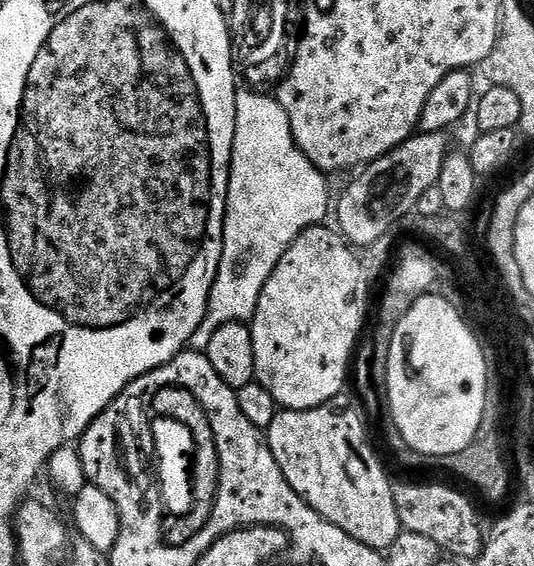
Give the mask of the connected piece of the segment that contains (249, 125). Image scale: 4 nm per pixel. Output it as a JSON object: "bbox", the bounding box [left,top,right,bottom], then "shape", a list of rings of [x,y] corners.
{"bbox":[190,87,330,353],"shape":[[[241,87],[236,93],[236,129],[232,147],[232,165],[228,175],[222,258],[218,266],[218,274],[214,278],[214,286],[210,290],[208,309],[198,330],[194,330],[192,335],[190,348],[194,352],[207,353],[210,338],[214,338],[218,326],[226,326],[230,322],[243,324],[251,321],[256,313],[258,298],[270,274],[274,274],[274,266],[278,266],[282,254],[286,254],[288,247],[307,228],[317,227],[323,221],[320,219],[330,212],[329,177],[315,168],[304,157],[302,150],[297,148],[294,134],[290,130],[290,118],[286,118],[286,110],[282,110],[279,99],[275,95],[248,88]]]}

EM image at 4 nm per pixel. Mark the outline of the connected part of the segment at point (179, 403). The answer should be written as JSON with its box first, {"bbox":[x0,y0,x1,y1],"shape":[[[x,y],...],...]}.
{"bbox":[151,387,221,546],"shape":[[[163,387],[155,396],[151,411],[179,421],[190,430],[195,442],[194,462],[192,464],[193,508],[191,508],[190,514],[177,517],[174,522],[175,525],[173,527],[171,525],[166,534],[169,545],[180,546],[196,536],[206,526],[210,514],[213,513],[221,476],[221,459],[218,458],[216,435],[213,432],[213,427],[210,424],[205,408],[201,406],[194,394],[185,388]]]}

